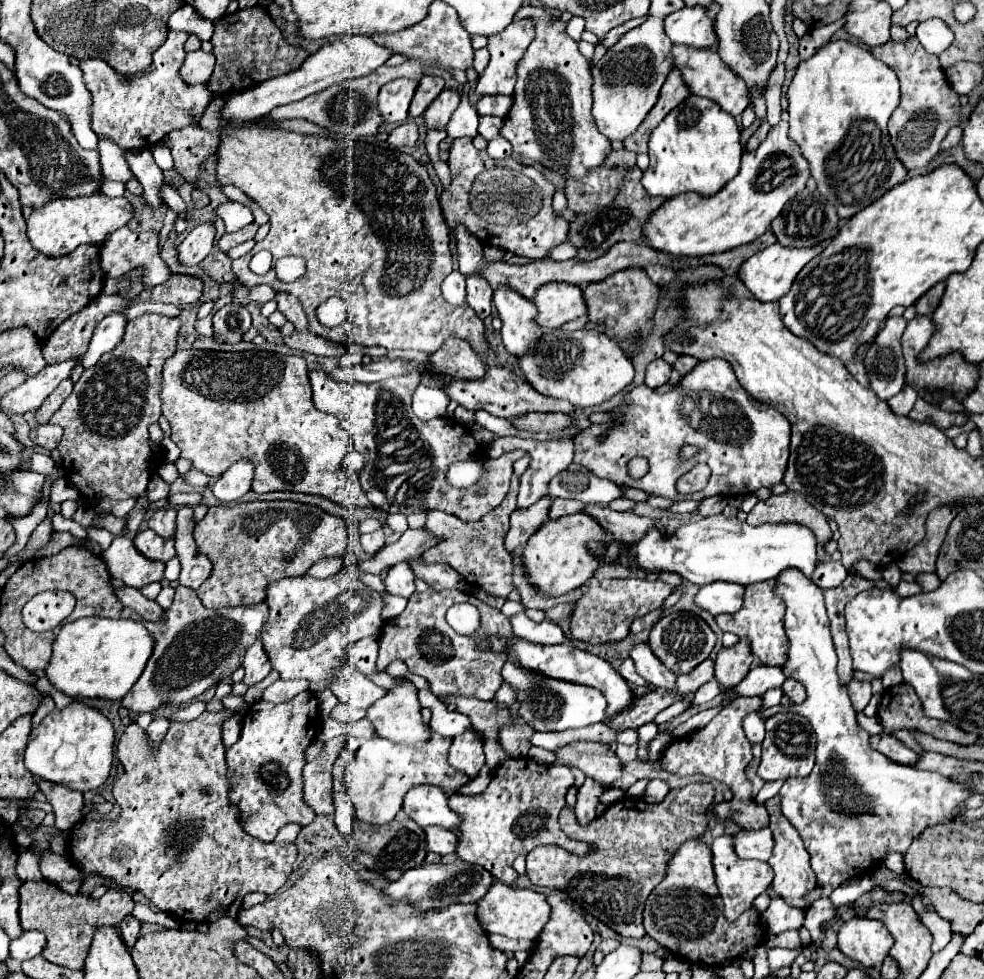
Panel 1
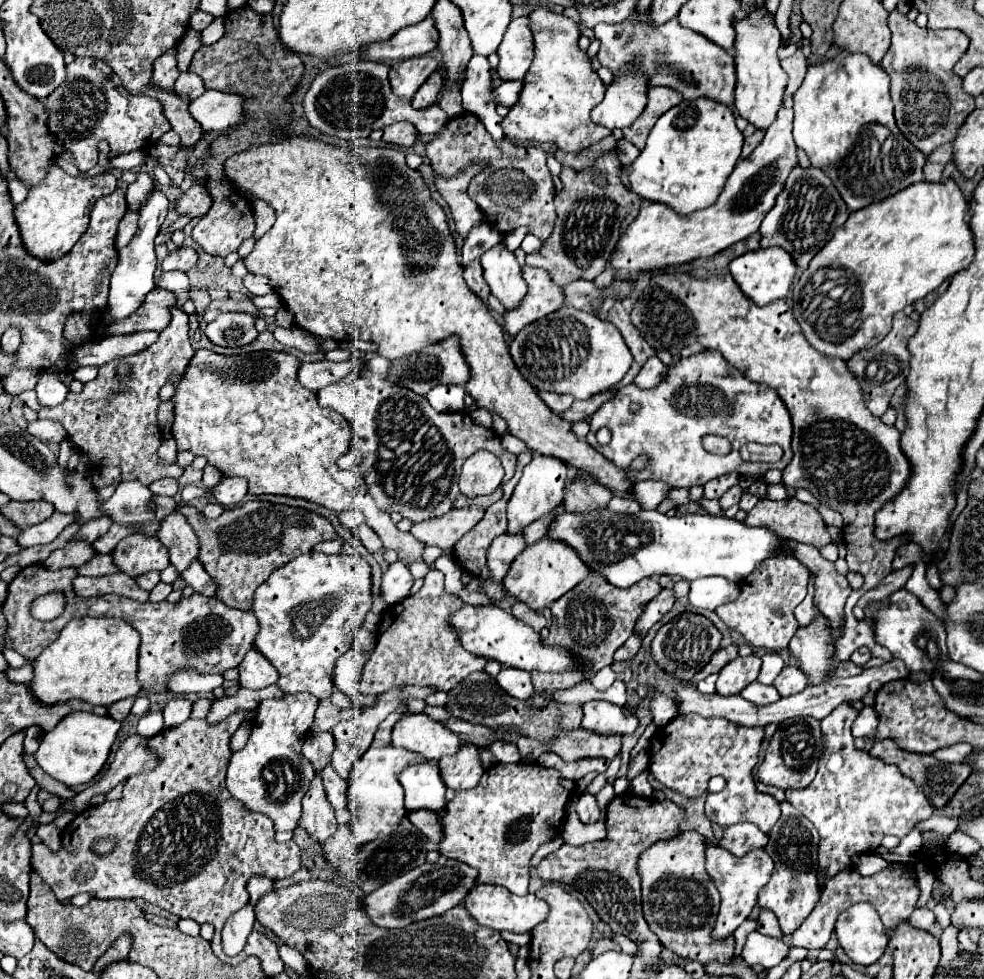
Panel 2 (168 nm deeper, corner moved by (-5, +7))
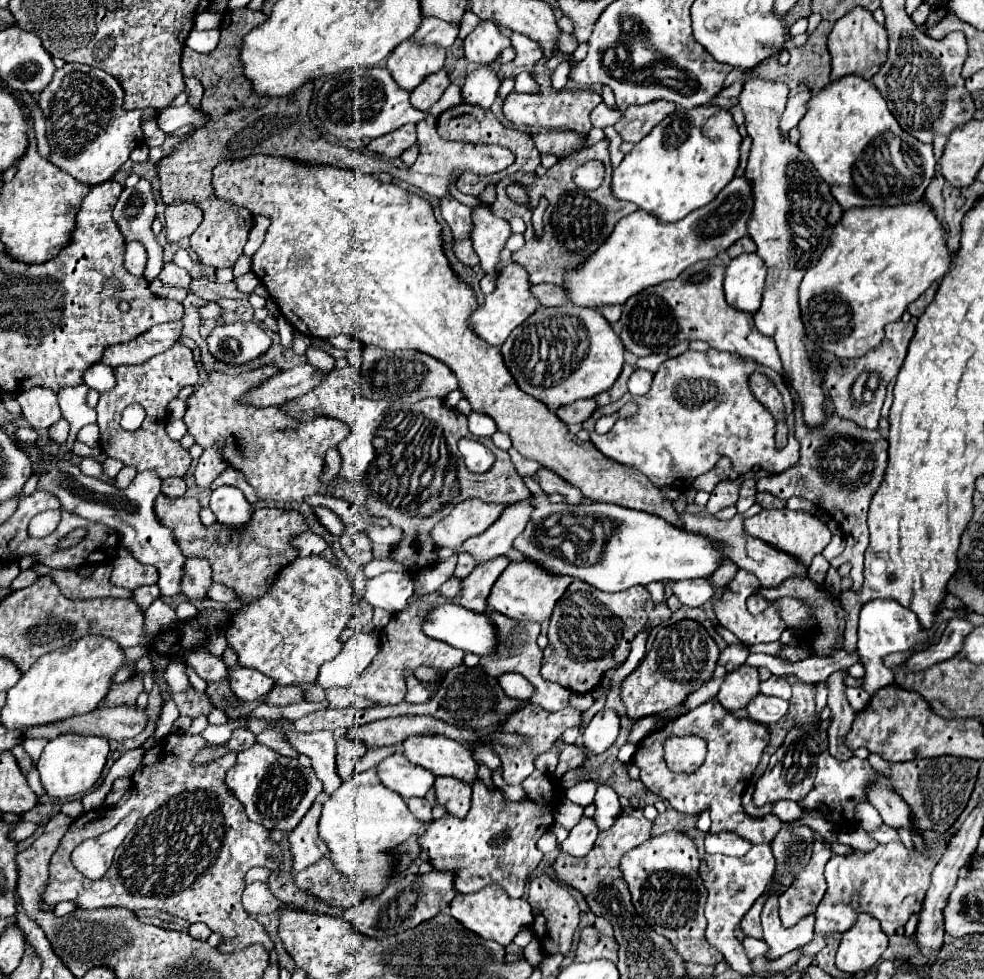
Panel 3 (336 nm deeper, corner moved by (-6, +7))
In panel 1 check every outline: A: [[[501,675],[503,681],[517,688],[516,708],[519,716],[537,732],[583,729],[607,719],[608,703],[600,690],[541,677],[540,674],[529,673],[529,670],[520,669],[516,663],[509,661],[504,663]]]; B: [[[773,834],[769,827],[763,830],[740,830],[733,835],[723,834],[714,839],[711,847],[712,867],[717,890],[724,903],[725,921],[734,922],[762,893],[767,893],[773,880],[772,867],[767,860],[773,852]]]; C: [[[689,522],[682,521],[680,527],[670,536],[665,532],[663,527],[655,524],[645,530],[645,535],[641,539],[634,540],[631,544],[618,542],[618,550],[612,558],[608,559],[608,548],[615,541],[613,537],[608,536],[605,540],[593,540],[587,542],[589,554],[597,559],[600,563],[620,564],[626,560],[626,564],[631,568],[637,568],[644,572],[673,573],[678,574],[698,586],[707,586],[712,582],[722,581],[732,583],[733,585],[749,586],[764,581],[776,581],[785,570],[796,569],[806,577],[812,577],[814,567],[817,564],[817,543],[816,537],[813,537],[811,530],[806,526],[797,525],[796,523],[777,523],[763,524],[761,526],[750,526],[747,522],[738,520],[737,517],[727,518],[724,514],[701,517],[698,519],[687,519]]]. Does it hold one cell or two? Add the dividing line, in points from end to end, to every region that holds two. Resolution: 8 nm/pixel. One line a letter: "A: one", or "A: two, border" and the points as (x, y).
A: one
B: two, border (733, 835), (732, 849), (738, 857), (766, 861)
C: one

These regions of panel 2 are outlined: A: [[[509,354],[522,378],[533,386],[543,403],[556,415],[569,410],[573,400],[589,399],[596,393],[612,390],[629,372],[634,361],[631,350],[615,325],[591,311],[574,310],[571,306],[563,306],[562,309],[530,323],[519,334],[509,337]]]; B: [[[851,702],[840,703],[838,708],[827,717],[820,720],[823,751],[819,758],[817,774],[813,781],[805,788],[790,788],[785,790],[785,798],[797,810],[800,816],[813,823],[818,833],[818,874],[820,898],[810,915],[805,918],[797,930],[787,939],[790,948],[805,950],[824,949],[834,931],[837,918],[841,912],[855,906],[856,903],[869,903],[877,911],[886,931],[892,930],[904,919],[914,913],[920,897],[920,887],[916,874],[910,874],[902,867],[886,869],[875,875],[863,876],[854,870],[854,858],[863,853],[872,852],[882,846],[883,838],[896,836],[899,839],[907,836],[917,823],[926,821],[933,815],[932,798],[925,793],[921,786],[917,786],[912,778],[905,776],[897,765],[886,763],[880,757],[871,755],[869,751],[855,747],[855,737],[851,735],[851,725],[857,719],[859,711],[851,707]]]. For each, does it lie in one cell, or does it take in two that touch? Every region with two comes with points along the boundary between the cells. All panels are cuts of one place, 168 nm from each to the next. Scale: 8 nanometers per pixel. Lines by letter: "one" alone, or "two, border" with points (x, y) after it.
A: two, border (536, 390), (542, 389), (557, 393), (567, 393), (573, 399)
B: two, border (853, 868), (840, 870), (821, 889)

